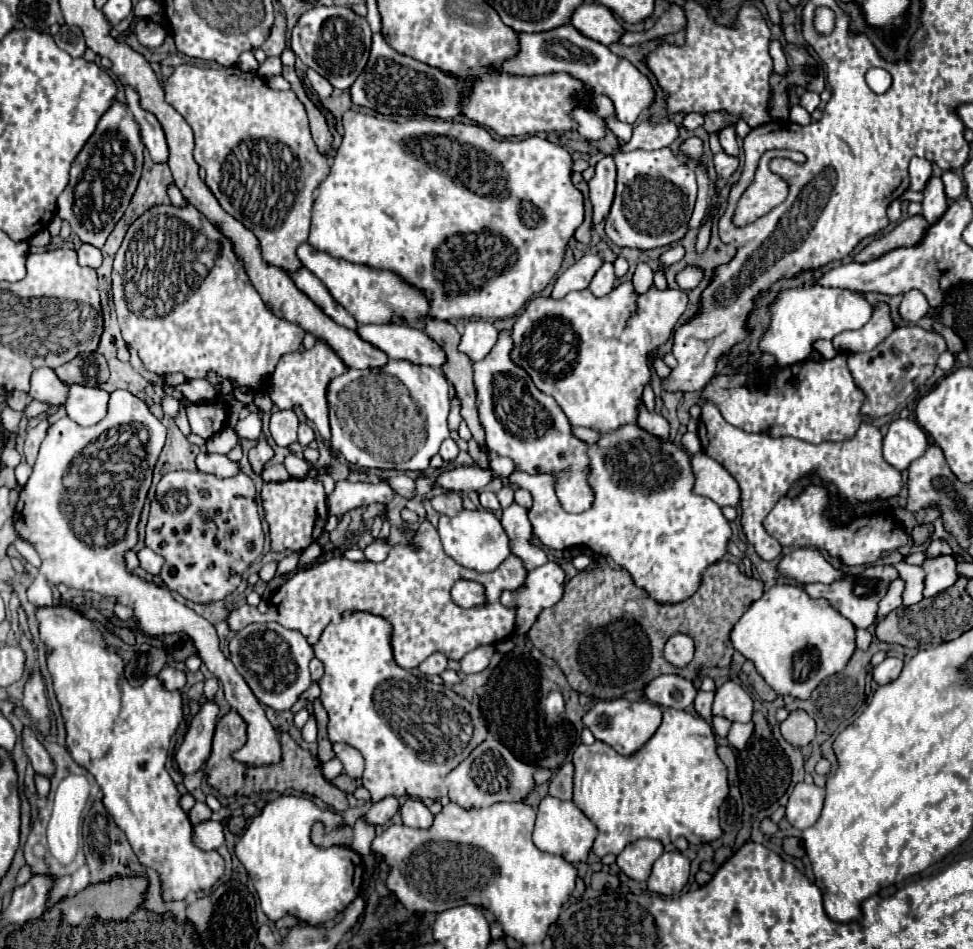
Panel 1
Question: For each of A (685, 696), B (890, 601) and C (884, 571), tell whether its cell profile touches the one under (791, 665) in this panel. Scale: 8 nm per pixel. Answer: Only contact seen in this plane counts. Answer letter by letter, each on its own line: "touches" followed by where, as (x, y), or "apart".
A: apart
B: apart
C: touches (831, 605)

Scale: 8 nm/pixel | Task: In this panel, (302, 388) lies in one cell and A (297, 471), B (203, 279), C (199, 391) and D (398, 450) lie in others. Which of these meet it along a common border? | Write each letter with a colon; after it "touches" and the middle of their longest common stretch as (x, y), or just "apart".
A: apart
B: touches (276, 365)
C: apart
D: touches (328, 402)

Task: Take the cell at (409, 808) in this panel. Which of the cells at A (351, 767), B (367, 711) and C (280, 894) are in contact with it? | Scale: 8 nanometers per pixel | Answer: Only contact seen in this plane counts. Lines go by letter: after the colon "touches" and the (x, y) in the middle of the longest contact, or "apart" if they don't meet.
A: apart
B: touches (419, 799)
C: apart

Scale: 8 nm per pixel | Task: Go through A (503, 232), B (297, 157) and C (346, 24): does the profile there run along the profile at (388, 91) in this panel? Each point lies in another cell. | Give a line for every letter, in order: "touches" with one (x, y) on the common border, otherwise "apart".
A: touches (418, 116)
B: apart
C: touches (365, 64)

